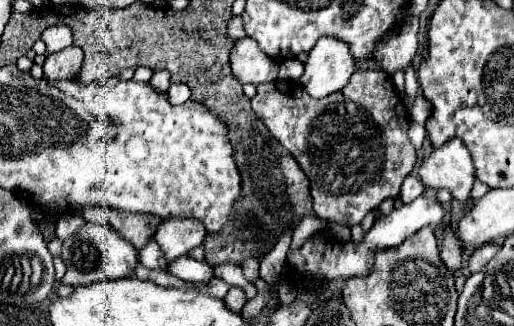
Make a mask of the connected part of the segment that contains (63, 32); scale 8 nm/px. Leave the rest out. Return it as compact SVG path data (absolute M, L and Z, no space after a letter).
M50 26L42 32L42 40L46 42L48 54L52 54L72 46L72 32L66 26Z

